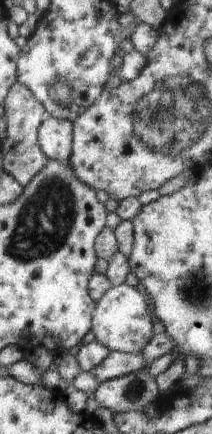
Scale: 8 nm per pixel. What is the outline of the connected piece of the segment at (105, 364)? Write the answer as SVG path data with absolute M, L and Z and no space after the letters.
M110 351L110 354L90 372L97 377L98 381L107 381L135 373L146 367L147 362L142 353Z

